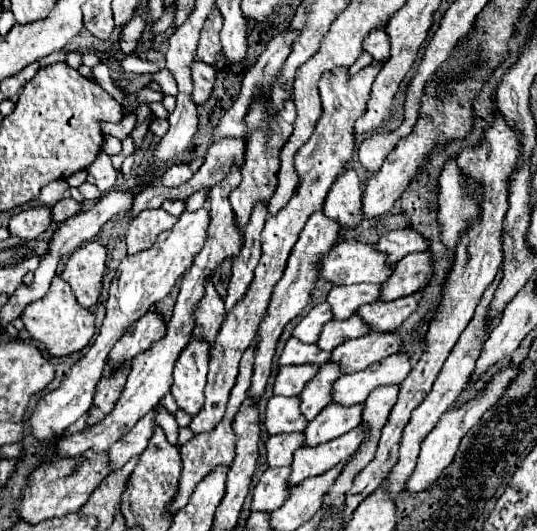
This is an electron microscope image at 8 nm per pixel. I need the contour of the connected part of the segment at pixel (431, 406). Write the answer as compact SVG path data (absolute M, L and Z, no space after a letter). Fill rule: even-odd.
M501 272L497 274L497 278L491 282L491 286L485 290L485 294L481 296L481 302L477 304L477 310L469 322L469 326L463 330L461 338L457 340L455 348L451 350L449 358L445 360L435 384L433 384L433 390L429 392L429 396L413 410L411 414L411 420L409 424L405 426L405 432L403 432L403 440L401 440L401 448L399 448L399 462L393 466L391 470L391 478L387 478L387 484L389 484L389 494L391 498L397 498L397 494L401 492L401 488L405 486L409 474L415 470L415 464L417 464L417 456L419 456L419 450L421 450L421 442L425 440L425 436L433 430L433 426L439 422L441 414L447 412L457 396L461 394L461 390L467 386L469 382L469 374L473 374L473 362L477 362L477 354L481 354L481 342L485 340L485 334L489 334L489 330L485 330L485 318L489 318L489 298L493 298L493 290L497 290L497 282L501 282Z

